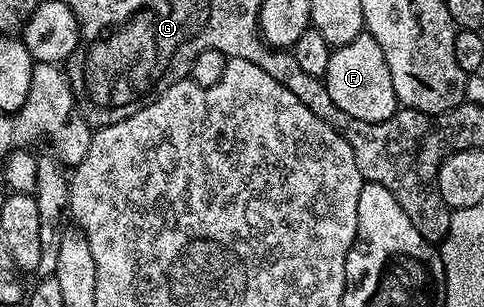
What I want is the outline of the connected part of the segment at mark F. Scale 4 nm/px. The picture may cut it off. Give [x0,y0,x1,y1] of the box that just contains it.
[322,31,398,125]

